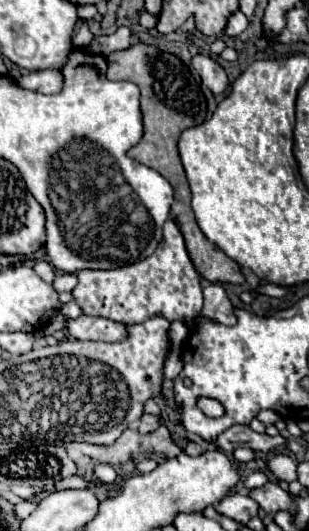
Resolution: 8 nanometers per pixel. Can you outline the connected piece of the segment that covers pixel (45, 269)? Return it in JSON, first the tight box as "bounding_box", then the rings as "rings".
{"bounding_box":[34,261,56,283],"rings":[[[36,261],[36,263],[34,263],[34,271],[36,271],[36,273],[38,273],[38,277],[40,277],[40,279],[44,279],[46,283],[52,283],[52,281],[54,281],[54,277],[56,277],[54,267],[52,267],[50,263],[46,263],[46,261]]]}

